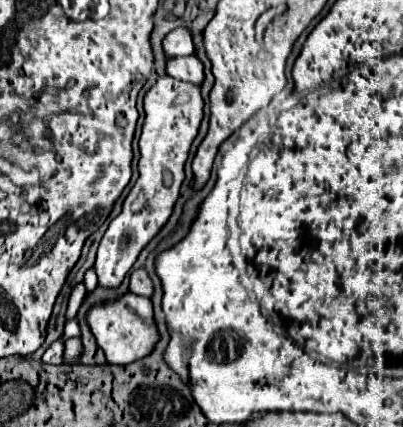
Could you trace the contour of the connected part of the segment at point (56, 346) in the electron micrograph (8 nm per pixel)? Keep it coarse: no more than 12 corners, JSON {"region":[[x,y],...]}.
{"region":[[56,340],[44,352],[46,364],[64,362],[64,342]]}

